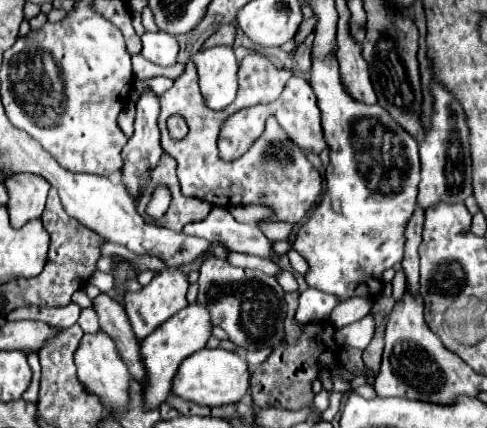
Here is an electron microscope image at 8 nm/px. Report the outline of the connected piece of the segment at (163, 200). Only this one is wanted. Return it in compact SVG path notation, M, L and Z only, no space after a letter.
M158 186L152 198L147 206L146 212L148 216L152 216L153 219L161 218L167 211L171 201L170 192L168 192L166 187Z

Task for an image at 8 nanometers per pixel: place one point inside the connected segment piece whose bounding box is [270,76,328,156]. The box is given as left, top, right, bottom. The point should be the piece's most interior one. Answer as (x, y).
(296, 111)

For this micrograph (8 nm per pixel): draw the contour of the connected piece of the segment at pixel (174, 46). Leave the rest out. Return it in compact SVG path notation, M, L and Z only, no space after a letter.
M146 32L142 36L142 56L158 66L174 66L178 58L180 46L176 38L164 34L164 32Z

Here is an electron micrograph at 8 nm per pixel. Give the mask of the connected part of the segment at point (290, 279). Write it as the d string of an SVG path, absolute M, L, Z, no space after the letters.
M280 270L280 276L276 276L276 280L278 280L278 284L284 288L284 292L294 292L294 290L298 290L298 282L296 282L294 274L288 272L288 270Z

